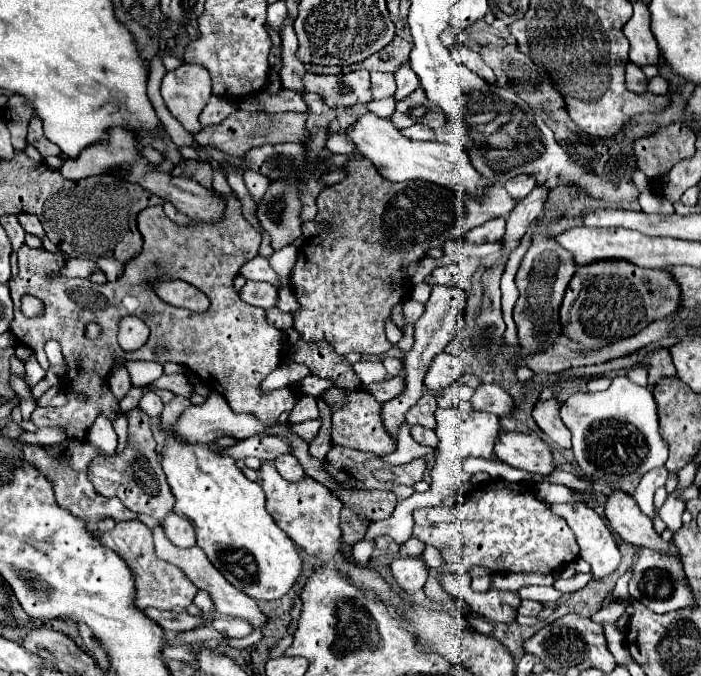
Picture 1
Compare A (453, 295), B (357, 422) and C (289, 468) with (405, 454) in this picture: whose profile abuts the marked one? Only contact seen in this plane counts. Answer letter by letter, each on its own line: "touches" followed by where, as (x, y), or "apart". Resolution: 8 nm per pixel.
A: touches (398, 430)
B: touches (394, 449)
C: apart

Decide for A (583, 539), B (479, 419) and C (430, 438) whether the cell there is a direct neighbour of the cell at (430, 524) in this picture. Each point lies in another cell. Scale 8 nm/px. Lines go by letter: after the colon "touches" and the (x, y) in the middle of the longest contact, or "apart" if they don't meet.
A: touches (569, 527)
B: touches (423, 507)
C: apart

